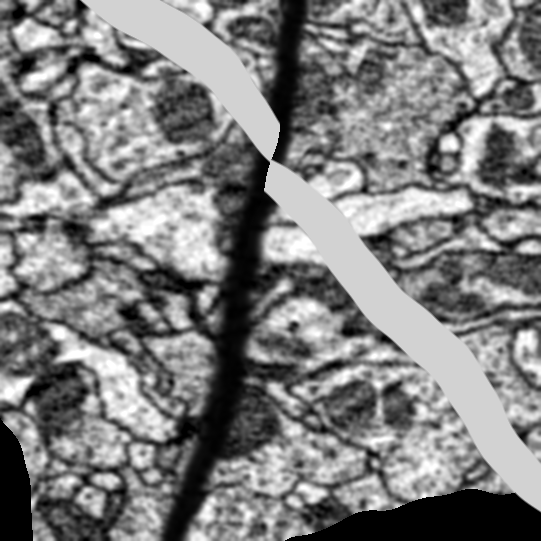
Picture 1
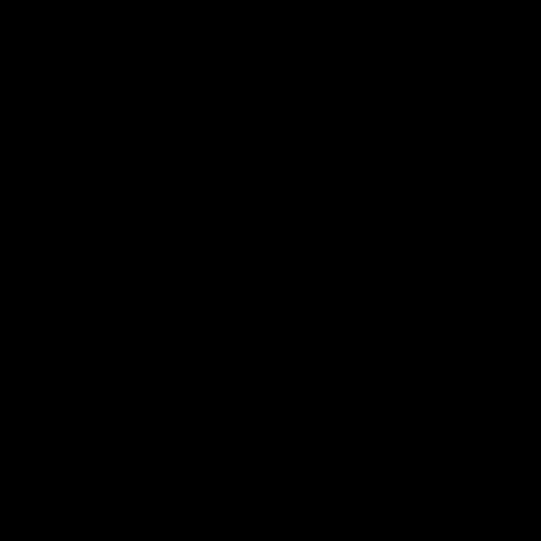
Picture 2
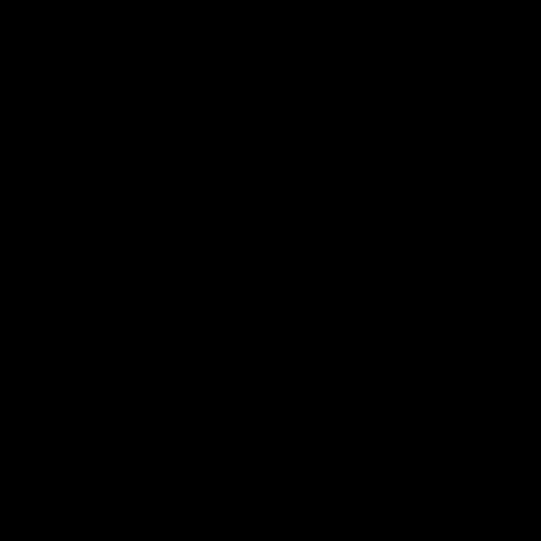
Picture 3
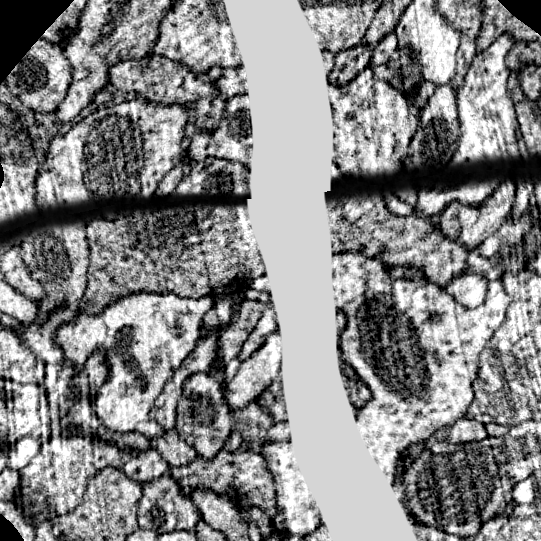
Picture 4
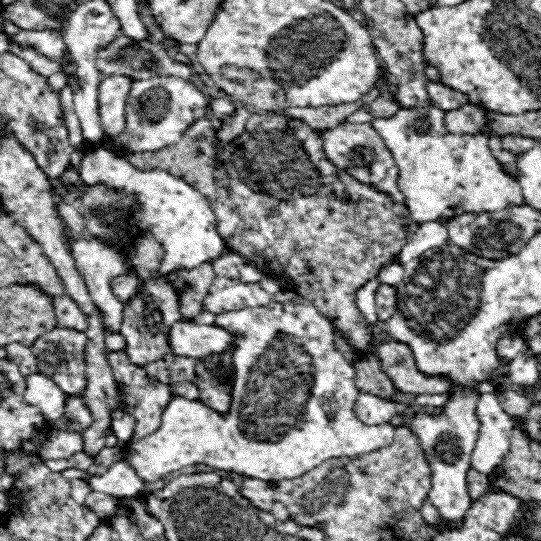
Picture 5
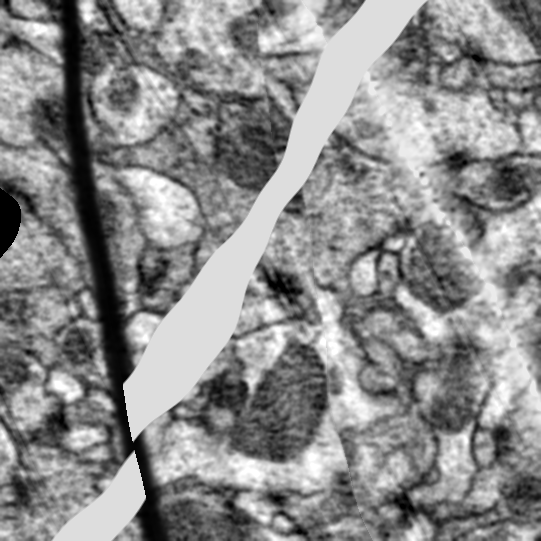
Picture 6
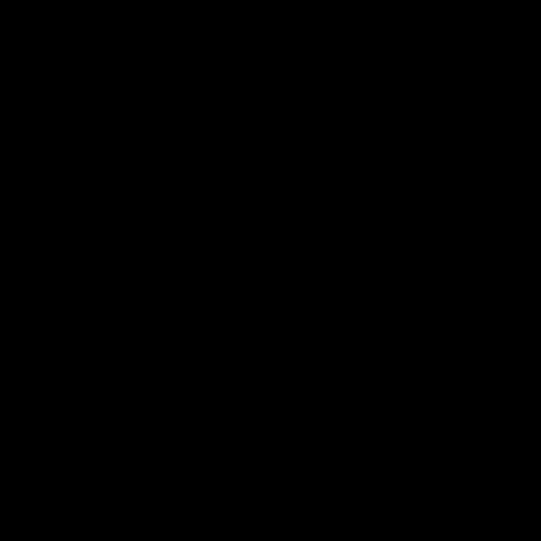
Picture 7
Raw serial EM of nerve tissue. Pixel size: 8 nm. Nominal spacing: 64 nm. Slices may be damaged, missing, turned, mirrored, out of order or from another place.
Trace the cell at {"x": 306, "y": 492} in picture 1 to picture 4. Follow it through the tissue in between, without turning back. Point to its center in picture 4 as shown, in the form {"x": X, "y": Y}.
{"x": 524, "y": 493}

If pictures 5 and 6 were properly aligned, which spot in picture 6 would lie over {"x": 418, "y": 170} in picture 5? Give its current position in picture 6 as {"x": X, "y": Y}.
{"x": 414, "y": 124}

